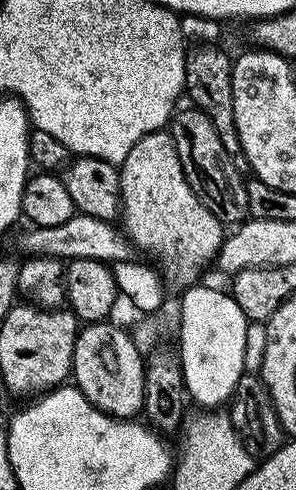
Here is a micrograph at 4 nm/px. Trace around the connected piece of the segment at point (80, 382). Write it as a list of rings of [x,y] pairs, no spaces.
[[[89,322],[77,333],[75,354],[73,355],[72,383],[101,412],[116,416],[119,420],[136,417],[143,409],[143,382],[145,381],[146,361],[143,353],[136,348],[128,331],[116,328],[113,322]]]

